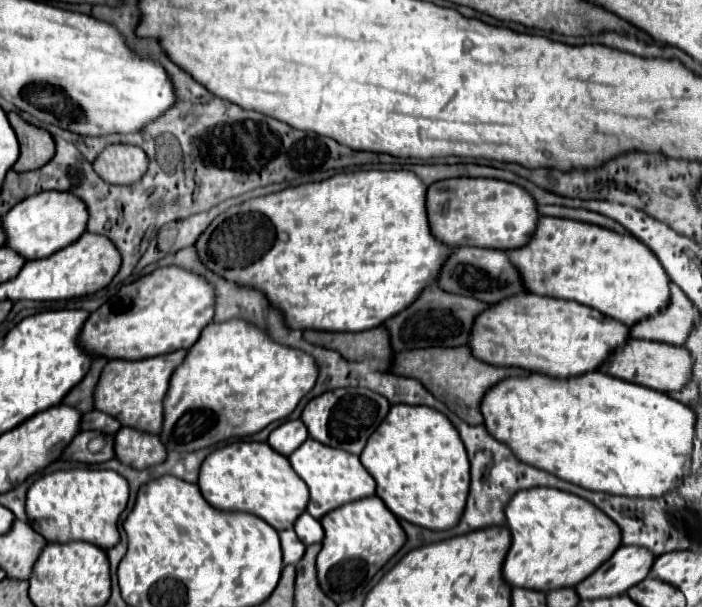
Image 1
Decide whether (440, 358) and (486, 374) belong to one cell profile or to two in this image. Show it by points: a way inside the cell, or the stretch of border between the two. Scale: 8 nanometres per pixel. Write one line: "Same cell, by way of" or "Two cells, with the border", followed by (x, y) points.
Same cell, by way of (458, 372), (472, 371)

